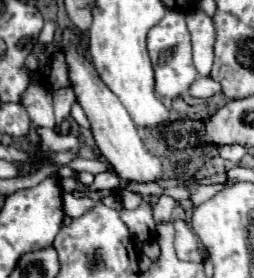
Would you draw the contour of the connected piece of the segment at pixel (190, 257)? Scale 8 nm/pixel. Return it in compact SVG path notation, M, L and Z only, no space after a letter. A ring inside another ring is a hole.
M174 220L174 230L176 230L174 248L178 258L188 262L202 262L202 256L198 252L198 238L190 230L190 226L184 220Z

